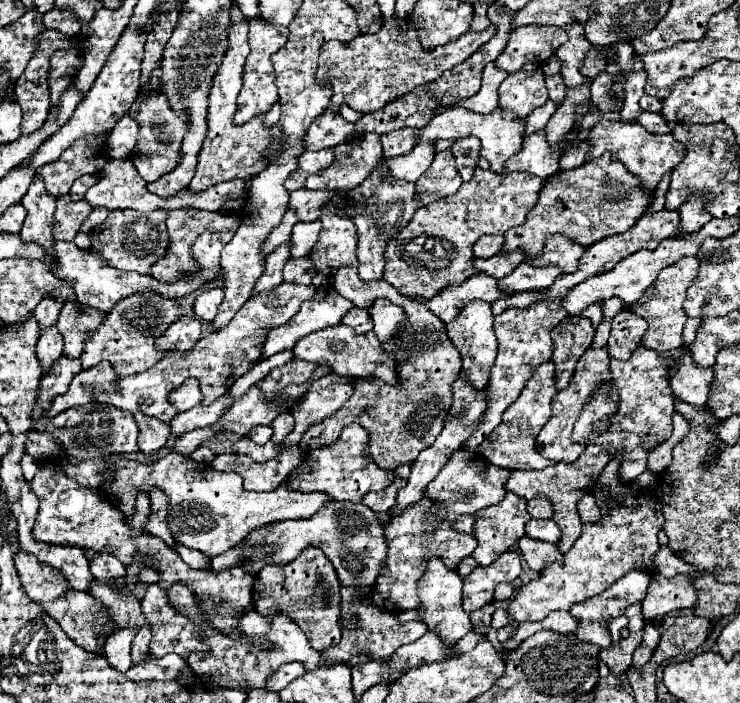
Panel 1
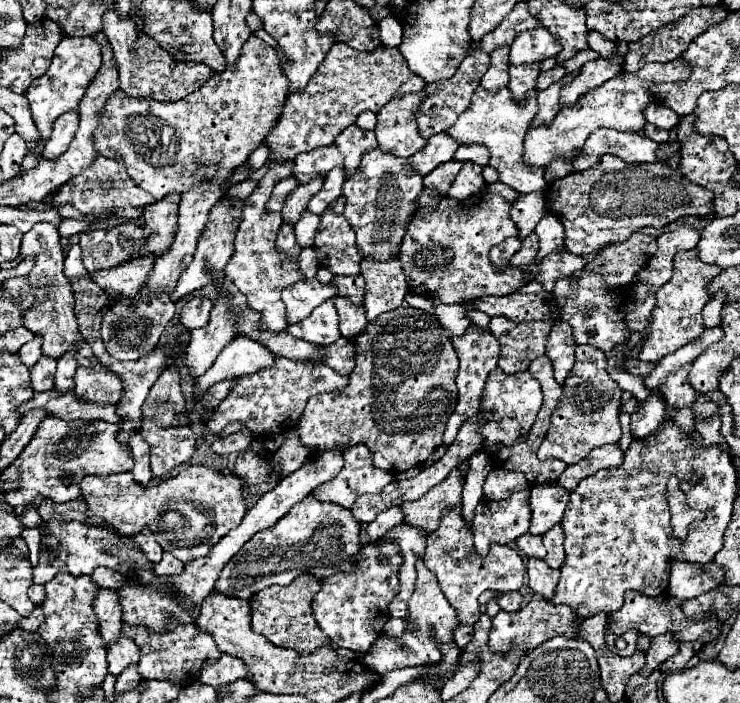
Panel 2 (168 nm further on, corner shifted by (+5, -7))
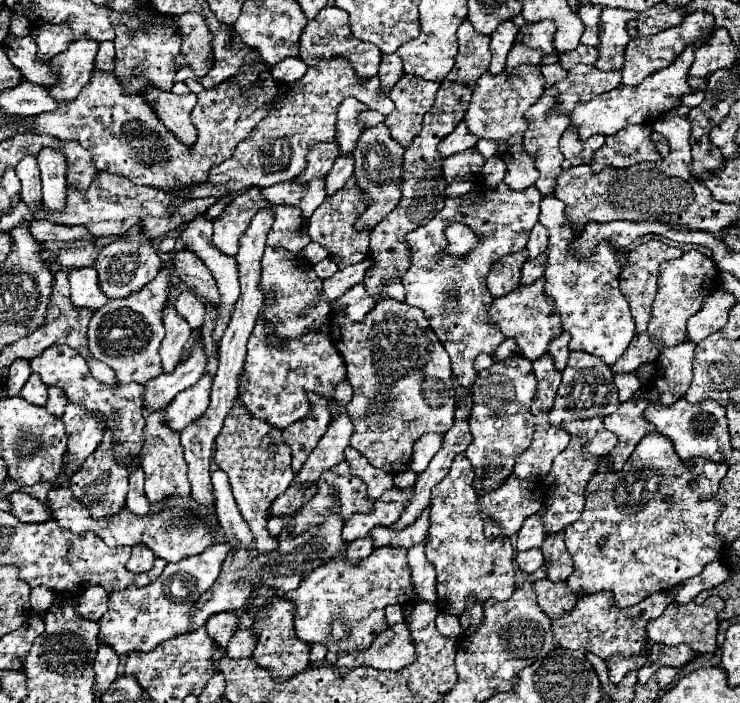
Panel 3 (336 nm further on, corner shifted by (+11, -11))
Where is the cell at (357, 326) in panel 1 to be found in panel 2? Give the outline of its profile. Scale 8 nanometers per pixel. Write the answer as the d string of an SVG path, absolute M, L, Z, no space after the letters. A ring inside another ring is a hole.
M335 297L333 299L335 309L339 313L339 329L343 337L353 339L363 327L367 327L367 317L365 317L365 307L363 305L353 305L347 297Z

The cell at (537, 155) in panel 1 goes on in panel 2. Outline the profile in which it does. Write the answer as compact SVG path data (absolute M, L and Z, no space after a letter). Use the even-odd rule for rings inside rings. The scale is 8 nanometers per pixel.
M675 59L671 63L647 63L637 73L621 73L607 83L587 91L575 105L563 107L553 123L531 127L525 137L525 163L533 167L547 167L555 157L565 157L569 161L575 159L577 149L581 149L593 129L609 127L619 131L639 131L647 125L643 115L645 107L651 103L651 85L665 83L665 81L687 81L691 75L691 67L685 59Z

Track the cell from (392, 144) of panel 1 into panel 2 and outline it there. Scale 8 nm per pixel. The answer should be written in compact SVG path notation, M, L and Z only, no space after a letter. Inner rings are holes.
M427 91L395 95L391 103L377 113L377 141L383 151L389 151L399 157L411 157L427 143L417 129L415 113L419 111L421 101L427 97Z

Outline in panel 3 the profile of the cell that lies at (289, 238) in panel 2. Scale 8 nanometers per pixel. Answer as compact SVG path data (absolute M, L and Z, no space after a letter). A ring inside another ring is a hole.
M279 205L275 207L275 223L267 235L269 245L285 247L291 253L299 253L311 243L307 235L307 221L301 217L301 211L295 207Z

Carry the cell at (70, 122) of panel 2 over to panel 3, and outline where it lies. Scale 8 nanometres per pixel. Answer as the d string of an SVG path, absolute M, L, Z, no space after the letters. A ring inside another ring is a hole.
M43 147L37 155L41 181L43 181L43 205L49 211L61 211L65 207L65 155L61 149Z

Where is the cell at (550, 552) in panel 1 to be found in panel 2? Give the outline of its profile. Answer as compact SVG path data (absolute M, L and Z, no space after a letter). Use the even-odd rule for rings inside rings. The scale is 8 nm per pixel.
M529 559L527 561L527 573L529 573L529 587L535 593L543 595L545 599L551 599L557 583L559 583L561 571L547 567L547 563L543 559Z

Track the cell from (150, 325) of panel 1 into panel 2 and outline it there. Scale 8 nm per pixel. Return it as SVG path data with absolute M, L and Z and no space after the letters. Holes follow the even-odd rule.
M99 365L99 371L83 371L79 367L75 373L77 401L111 405L119 401L121 391L121 379L117 375L111 375L111 371L107 371L103 365Z

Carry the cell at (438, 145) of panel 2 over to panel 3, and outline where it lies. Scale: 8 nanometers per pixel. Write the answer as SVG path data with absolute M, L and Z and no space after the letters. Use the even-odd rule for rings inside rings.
M459 123L459 127L447 139L441 141L439 155L441 155L441 159L447 159L449 155L455 155L455 153L471 149L475 143L477 143L477 137L467 131L465 123Z

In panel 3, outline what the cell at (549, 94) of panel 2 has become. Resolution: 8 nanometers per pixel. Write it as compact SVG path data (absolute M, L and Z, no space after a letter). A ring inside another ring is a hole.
M577 65L569 71L569 75L555 85L555 89L559 91L557 95L557 111L559 115L565 113L569 115L573 111L573 107L577 105L577 101L591 101L593 97L611 91L613 87L617 87L621 83L621 71L599 71L595 65Z

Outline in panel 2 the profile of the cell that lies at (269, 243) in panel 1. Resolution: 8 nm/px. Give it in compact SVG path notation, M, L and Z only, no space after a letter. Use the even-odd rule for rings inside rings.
M315 175L309 183L299 185L299 187L295 187L295 191L289 193L287 203L285 203L283 211L281 211L283 223L291 223L291 225L297 223L299 215L305 211L305 207L307 207L307 203L309 203L309 199L311 199L317 191L321 191L323 179L325 179L323 175Z

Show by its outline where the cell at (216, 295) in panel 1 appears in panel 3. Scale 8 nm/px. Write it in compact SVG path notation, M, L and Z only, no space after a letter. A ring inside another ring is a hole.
M187 291L181 293L175 301L175 311L177 311L177 315L181 315L191 325L191 329L199 329L203 325L205 305L197 295L187 293Z

